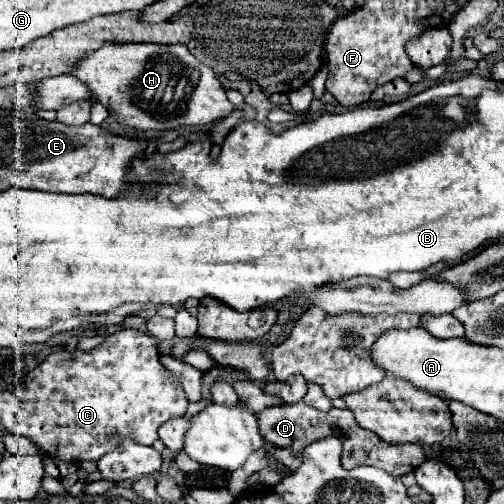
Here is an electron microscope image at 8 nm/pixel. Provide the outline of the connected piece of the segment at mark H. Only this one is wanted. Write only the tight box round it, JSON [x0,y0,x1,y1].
[70,41,234,129]

